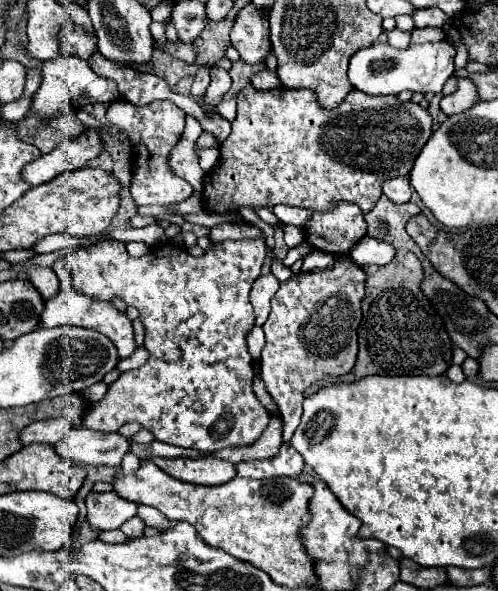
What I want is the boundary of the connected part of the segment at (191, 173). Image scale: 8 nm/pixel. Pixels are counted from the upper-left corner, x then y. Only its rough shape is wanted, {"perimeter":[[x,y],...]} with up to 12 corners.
{"perimeter":[[187,115],[183,139],[169,155],[169,167],[201,193],[203,169],[193,149],[201,125]]}

